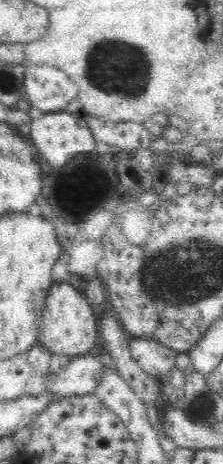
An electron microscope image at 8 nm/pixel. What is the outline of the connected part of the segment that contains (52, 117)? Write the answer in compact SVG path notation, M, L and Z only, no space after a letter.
M73 108L66 112L58 111L54 113L44 113L34 115L32 126L26 131L30 143L36 148L40 158L50 164L50 166L62 166L70 160L74 160L78 154L92 152L94 146L98 146L94 140L90 126L81 119Z

